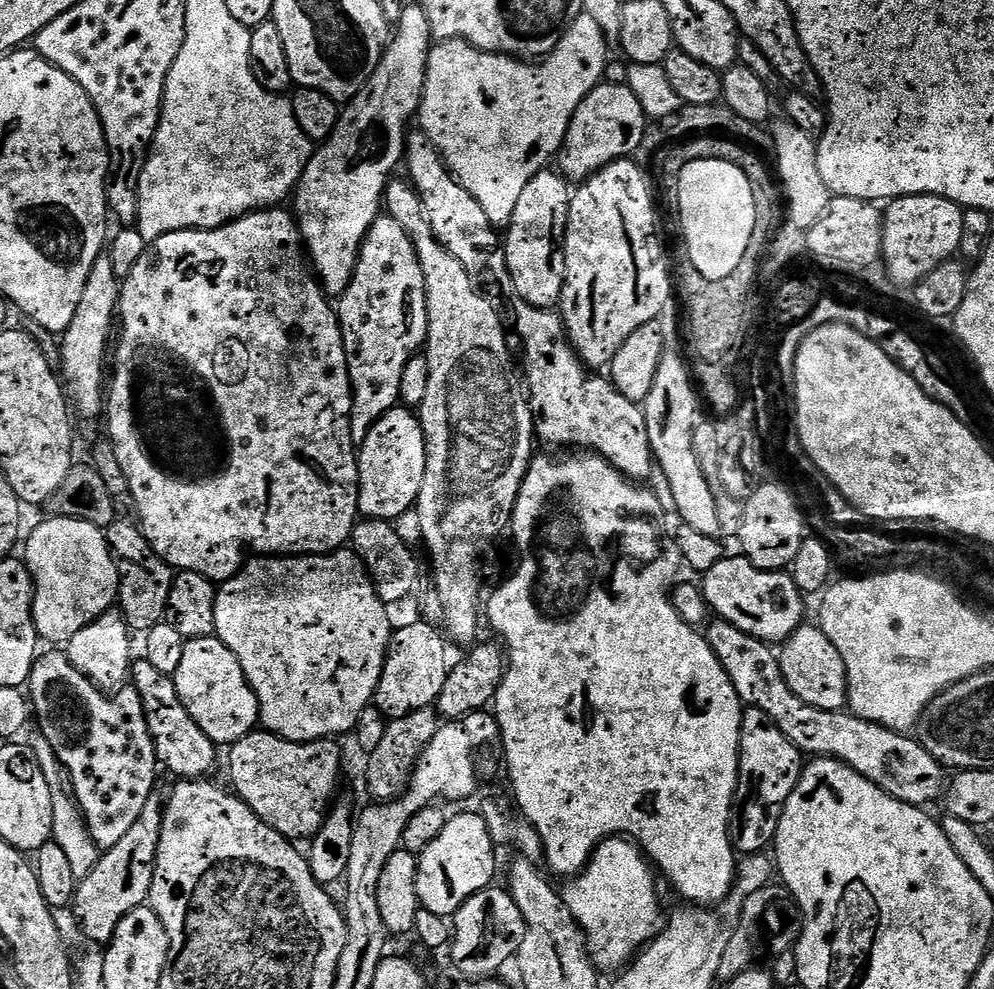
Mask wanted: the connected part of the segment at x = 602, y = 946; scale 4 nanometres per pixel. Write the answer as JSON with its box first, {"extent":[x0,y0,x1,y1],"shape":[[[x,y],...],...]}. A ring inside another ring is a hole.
{"extent":[562,838,662,970],"shape":[[[613,838],[606,840],[599,844],[595,852],[592,853],[592,859],[588,861],[587,868],[583,872],[571,877],[567,881],[568,884],[562,888],[562,895],[564,898],[564,905],[570,910],[570,914],[576,919],[576,925],[580,927],[580,931],[584,934],[584,943],[588,945],[588,954],[592,958],[592,963],[596,965],[597,969],[604,970],[604,968],[616,968],[620,970],[625,967],[649,943],[654,936],[656,936],[658,929],[662,924],[662,916],[660,920],[660,900],[656,897],[656,880],[652,877],[653,869],[650,867],[649,861],[646,859],[643,851],[631,839],[628,838]]]}

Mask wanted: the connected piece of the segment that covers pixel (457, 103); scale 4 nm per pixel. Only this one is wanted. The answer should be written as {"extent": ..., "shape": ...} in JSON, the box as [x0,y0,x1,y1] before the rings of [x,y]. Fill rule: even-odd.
{"extent":[418,11,610,230],"shape":[[[586,11],[566,30],[566,34],[558,42],[558,46],[549,56],[543,57],[542,62],[529,62],[524,58],[514,56],[502,56],[498,52],[484,52],[474,45],[468,44],[465,40],[446,40],[433,43],[428,55],[428,69],[426,70],[426,82],[424,83],[424,96],[420,99],[420,111],[418,113],[419,127],[430,138],[430,142],[440,152],[440,156],[447,164],[452,176],[464,187],[470,190],[470,195],[482,205],[482,210],[486,210],[486,218],[497,230],[507,229],[508,223],[514,218],[514,210],[518,206],[518,197],[522,190],[526,190],[526,185],[530,183],[530,178],[534,178],[540,172],[549,167],[548,160],[555,161],[558,153],[564,147],[564,139],[568,133],[570,122],[578,110],[578,106],[586,97],[596,89],[596,85],[604,80],[604,68],[609,62],[610,42],[602,34],[602,26]]]}

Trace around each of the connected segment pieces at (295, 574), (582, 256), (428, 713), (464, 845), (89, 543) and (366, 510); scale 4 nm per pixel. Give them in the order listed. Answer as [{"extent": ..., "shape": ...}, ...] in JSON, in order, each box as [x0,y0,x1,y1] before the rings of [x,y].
[{"extent":[214,550,394,744],"shape":[[[337,550],[319,556],[260,556],[249,559],[237,576],[231,576],[217,587],[214,626],[216,637],[236,655],[246,674],[246,682],[258,698],[260,724],[275,736],[305,744],[311,740],[340,738],[343,732],[351,733],[360,715],[373,703],[376,687],[384,669],[388,643],[391,642],[394,631],[394,623],[392,624],[391,618],[388,617],[388,612],[390,612],[389,605],[380,601],[368,569],[355,551]]]},{"extent":[558,160,674,370],"shape":[[[616,160],[598,170],[572,192],[568,207],[566,270],[558,313],[564,319],[566,340],[572,343],[579,363],[589,364],[592,370],[607,369],[614,354],[622,350],[622,342],[638,326],[660,320],[660,311],[674,296],[670,256],[668,260],[660,241],[652,192],[643,170],[634,161]]]},{"extent":[366,705,442,803],"shape":[[[435,705],[416,710],[405,718],[389,721],[385,737],[367,757],[366,784],[375,801],[387,803],[390,800],[396,800],[405,792],[421,755],[436,735],[441,723],[442,718]]]},{"extent":[418,811,496,917],"shape":[[[479,811],[449,815],[442,834],[426,846],[418,859],[418,898],[420,907],[430,914],[455,917],[456,911],[474,894],[483,892],[496,876],[496,848],[492,845],[493,829]]]},{"extent":[22,516,120,646],"shape":[[[53,516],[51,518],[44,518],[44,521],[33,530],[32,533],[27,533],[26,539],[22,544],[22,559],[28,565],[28,572],[32,575],[32,586],[36,593],[32,599],[32,617],[36,623],[36,635],[41,641],[49,640],[49,645],[64,646],[70,638],[74,638],[74,634],[78,634],[78,630],[82,630],[82,626],[86,626],[90,622],[94,622],[103,612],[109,611],[117,603],[120,594],[120,569],[118,561],[112,555],[112,550],[108,546],[108,537],[101,529],[96,528],[90,522],[82,522],[74,518],[62,518],[61,516]]]},{"extent":[358,406,426,522],"shape":[[[404,406],[390,409],[370,430],[364,443],[359,445],[358,463],[360,465],[359,515],[361,517],[392,522],[397,519],[395,516],[402,515],[407,508],[411,509],[420,496],[422,478],[426,474],[426,442],[419,415]]]}]

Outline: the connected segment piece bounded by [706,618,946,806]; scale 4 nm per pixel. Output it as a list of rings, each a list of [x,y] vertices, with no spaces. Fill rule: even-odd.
[[[716,618],[713,621],[713,624],[706,628],[708,645],[714,650],[718,660],[722,662],[726,674],[730,674],[730,682],[734,682],[734,690],[738,690],[740,703],[766,713],[774,722],[774,726],[778,726],[778,730],[782,730],[782,734],[786,734],[786,738],[790,738],[790,742],[794,742],[794,746],[798,746],[798,750],[804,753],[805,757],[840,760],[858,774],[862,774],[862,778],[874,782],[874,786],[878,786],[886,794],[907,804],[929,806],[928,804],[934,803],[939,796],[941,799],[945,795],[946,769],[920,745],[919,739],[912,737],[911,740],[911,735],[895,732],[892,728],[870,722],[848,710],[839,712],[818,710],[818,706],[810,706],[806,702],[802,702],[802,698],[798,698],[798,694],[794,694],[794,690],[790,690],[790,686],[782,674],[779,655],[765,641],[755,640],[753,636],[738,630],[738,626],[725,620]]]

